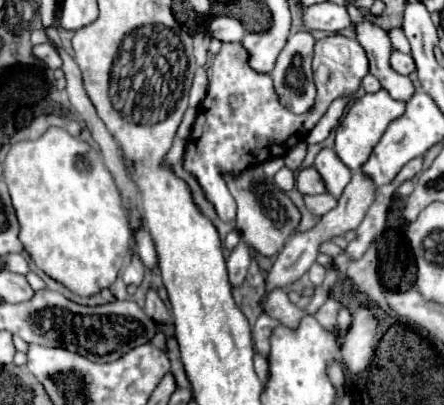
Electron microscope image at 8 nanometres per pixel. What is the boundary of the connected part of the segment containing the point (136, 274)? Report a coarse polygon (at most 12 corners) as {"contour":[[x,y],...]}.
{"contour":[[134,253],[122,273],[126,285],[138,287],[146,267]]}

